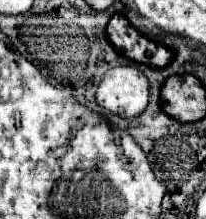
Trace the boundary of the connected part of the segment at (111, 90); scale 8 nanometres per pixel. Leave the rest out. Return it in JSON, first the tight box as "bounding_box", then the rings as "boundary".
{"bounding_box":[97,66,149,118],"boundary":[[[115,66],[103,76],[97,102],[113,114],[135,118],[149,104],[149,80],[135,66]]]}

